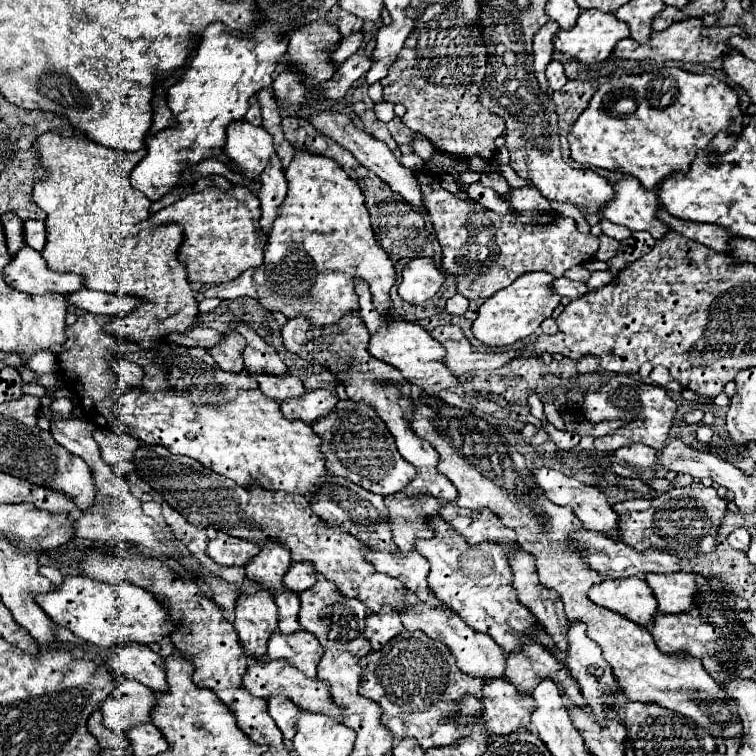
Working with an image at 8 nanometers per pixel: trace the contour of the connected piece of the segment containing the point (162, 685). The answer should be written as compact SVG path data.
M124 643L112 649L112 669L122 673L126 679L140 681L152 691L166 691L164 659L154 653L148 645Z

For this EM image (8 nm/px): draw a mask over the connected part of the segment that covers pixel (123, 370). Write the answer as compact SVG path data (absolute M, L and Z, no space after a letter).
M124 359L114 361L114 371L116 371L116 375L120 377L120 381L122 381L124 385L132 385L132 387L138 387L138 385L140 385L140 379L142 379L142 375L144 375L138 365L128 363L128 361L124 361Z

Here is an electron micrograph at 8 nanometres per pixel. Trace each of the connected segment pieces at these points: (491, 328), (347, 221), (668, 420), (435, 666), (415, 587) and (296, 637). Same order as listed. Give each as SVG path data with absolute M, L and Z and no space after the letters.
M526 273L520 275L512 285L504 287L502 291L496 291L478 309L478 317L472 323L474 337L486 347L508 347L536 333L540 323L550 317L556 305L560 303L560 295L552 293L550 289L552 281L554 277L548 273Z
M296 149L290 161L290 167L284 171L288 181L288 193L284 203L278 207L278 217L270 231L270 241L264 249L264 263L258 269L248 269L236 281L220 283L208 287L200 299L218 297L218 299L236 299L236 297L254 297L270 311L280 311L286 317L304 315L312 321L314 327L318 325L332 325L344 313L358 309L358 297L354 293L354 277L364 279L370 283L374 305L380 313L388 315L388 291L394 285L396 273L392 261L386 257L384 249L376 243L368 211L364 207L364 193L360 187L346 175L346 171L330 157L308 153L306 149Z
M614 375L604 387L586 395L584 405L582 405L582 417L590 423L612 421L612 419L624 421L624 425L618 427L616 433L598 437L594 441L596 451L614 453L620 445L630 445L632 441L640 441L644 445L652 445L654 449L662 451L666 445L666 439L668 439L670 425L676 417L676 409L678 409L678 405L666 395L666 391L662 387L648 385L632 375Z
M400 633L396 639L390 639L380 651L372 651L366 657L360 659L360 665L364 669L362 673L362 685L360 693L366 699L376 701L382 707L382 721L394 735L394 739L404 739L404 737L414 737L422 749L428 747L444 747L452 745L460 737L464 737L468 731L458 729L456 725L446 723L446 717L456 715L456 707L452 705L454 701L460 701L464 693L470 693L474 697L482 697L482 685L484 681L478 677L470 677L462 673L456 667L456 657L448 651L448 647L436 639L430 639L426 633Z
M366 549L364 553L366 561L374 565L380 573L386 573L394 579L400 579L406 589L414 591L422 601L426 601L432 607L438 607L440 601L430 593L426 575L428 575L428 561L414 549L408 553L382 553L376 549Z
M280 631L272 633L268 639L268 657L270 659L288 659L296 669L300 669L308 677L316 677L318 661L322 659L322 645L312 633L308 631L296 631L290 635L284 635Z

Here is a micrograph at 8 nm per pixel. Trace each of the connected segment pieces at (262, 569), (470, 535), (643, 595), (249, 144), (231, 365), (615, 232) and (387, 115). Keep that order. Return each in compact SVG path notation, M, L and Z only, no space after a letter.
M266 541L256 557L250 559L246 565L246 577L260 581L260 585L266 585L266 589L272 589L276 593L282 587L282 577L290 567L290 553L280 541Z
M448 501L448 503L442 503L440 517L448 521L460 535L464 535L464 539L472 545L482 541L516 545L516 533L504 527L490 509L470 511L470 509L458 507L456 501Z
M604 577L602 583L588 591L588 597L606 609L612 609L624 617L632 617L634 623L646 627L656 615L656 599L652 589L640 577L610 579Z
M232 121L226 131L226 155L240 167L248 179L258 179L268 163L268 155L274 153L272 135L264 127L254 127L248 121Z
M226 331L222 333L222 339L218 345L210 347L208 353L212 355L212 359L216 361L216 365L224 371L242 371L244 363L242 363L242 349L244 349L246 341L238 331Z
M603 219L600 222L600 226L601 226L602 233L616 240L624 240L630 237L631 235L631 231L628 228L611 223L607 219Z
M376 103L374 111L376 111L376 117L380 121L386 121L388 123L390 119L394 119L394 105L392 103Z

